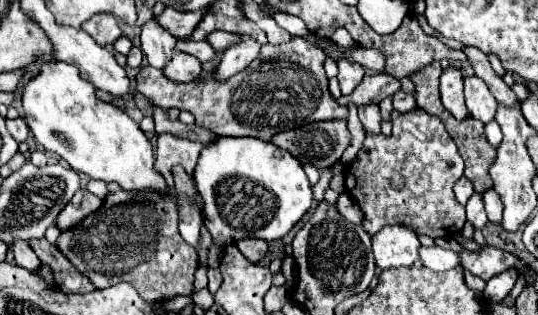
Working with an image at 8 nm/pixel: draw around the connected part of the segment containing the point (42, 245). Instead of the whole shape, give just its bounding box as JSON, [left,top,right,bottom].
[31,239,95,293]

